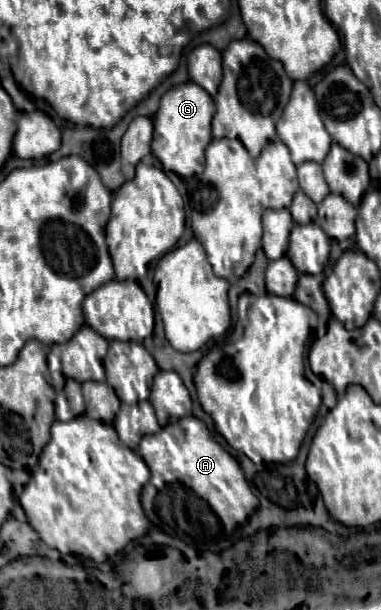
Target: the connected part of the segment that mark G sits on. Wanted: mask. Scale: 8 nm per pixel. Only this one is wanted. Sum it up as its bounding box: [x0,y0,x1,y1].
[151,81,215,179]

